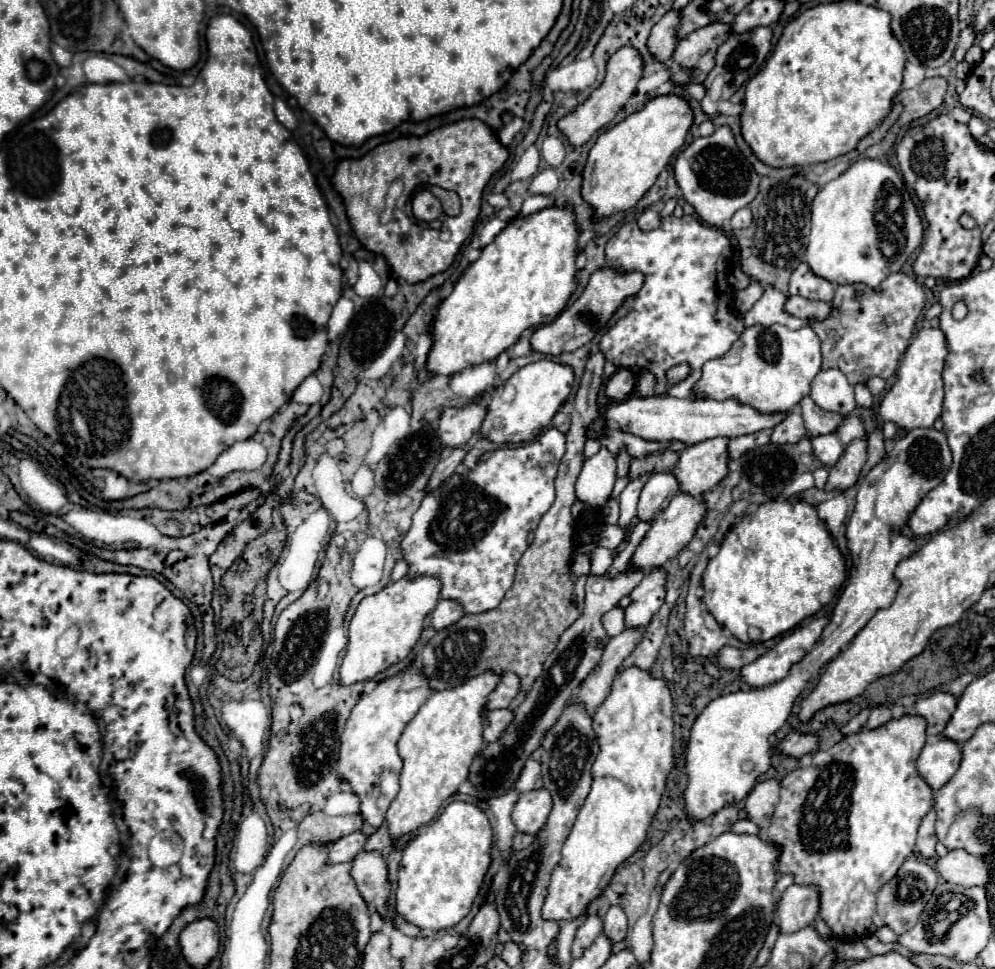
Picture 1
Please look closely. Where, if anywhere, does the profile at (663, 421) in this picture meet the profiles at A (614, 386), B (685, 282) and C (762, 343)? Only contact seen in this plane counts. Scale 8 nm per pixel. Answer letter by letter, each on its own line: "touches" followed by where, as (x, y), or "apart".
A: touches (622, 400)
B: touches (674, 396)
C: touches (741, 402)

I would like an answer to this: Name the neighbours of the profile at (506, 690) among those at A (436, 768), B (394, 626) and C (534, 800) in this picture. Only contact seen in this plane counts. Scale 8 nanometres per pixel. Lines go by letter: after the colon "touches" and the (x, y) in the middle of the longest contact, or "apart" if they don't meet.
A: touches (493, 691)
B: apart
C: apart

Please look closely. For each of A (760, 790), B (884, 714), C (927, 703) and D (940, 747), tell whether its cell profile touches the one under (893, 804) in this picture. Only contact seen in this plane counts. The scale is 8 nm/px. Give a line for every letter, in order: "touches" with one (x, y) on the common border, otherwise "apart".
A: touches (776, 806)
B: touches (878, 726)
C: touches (924, 721)
D: touches (919, 771)

